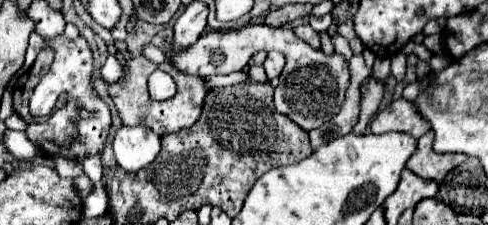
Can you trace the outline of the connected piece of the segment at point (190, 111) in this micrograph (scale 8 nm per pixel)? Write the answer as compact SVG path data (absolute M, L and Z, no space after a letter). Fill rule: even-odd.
M133 57L131 63L129 63L129 69L131 69L131 73L125 79L125 83L113 83L109 87L109 95L113 97L113 103L115 103L117 111L121 113L123 125L137 127L137 125L143 123L143 127L147 127L153 133L157 133L159 137L163 137L163 135L171 135L171 133L179 133L183 129L189 129L199 119L203 103L205 103L205 97L207 97L207 91L209 91L209 87L205 85L203 77L183 75L177 69L173 69L169 63L159 63L157 65L157 63L151 63L145 57ZM155 69L161 69L161 71L169 73L175 79L175 83L177 83L177 93L171 99L167 99L167 101L151 101L149 99L147 79L149 79L149 75Z

